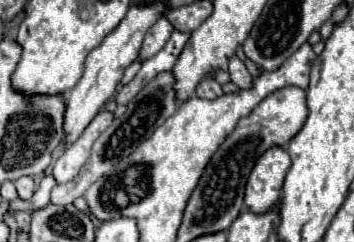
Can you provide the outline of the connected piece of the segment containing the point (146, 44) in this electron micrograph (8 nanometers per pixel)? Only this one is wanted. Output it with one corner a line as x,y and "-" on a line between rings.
161,16
161,18
147,30
145,40
143,40
143,46
141,46
141,52
139,52
139,56
137,56
137,62
145,62
145,60
149,60
151,56
155,56
155,54
165,46
165,42
169,40
171,30
173,30
173,26
169,24
169,20

